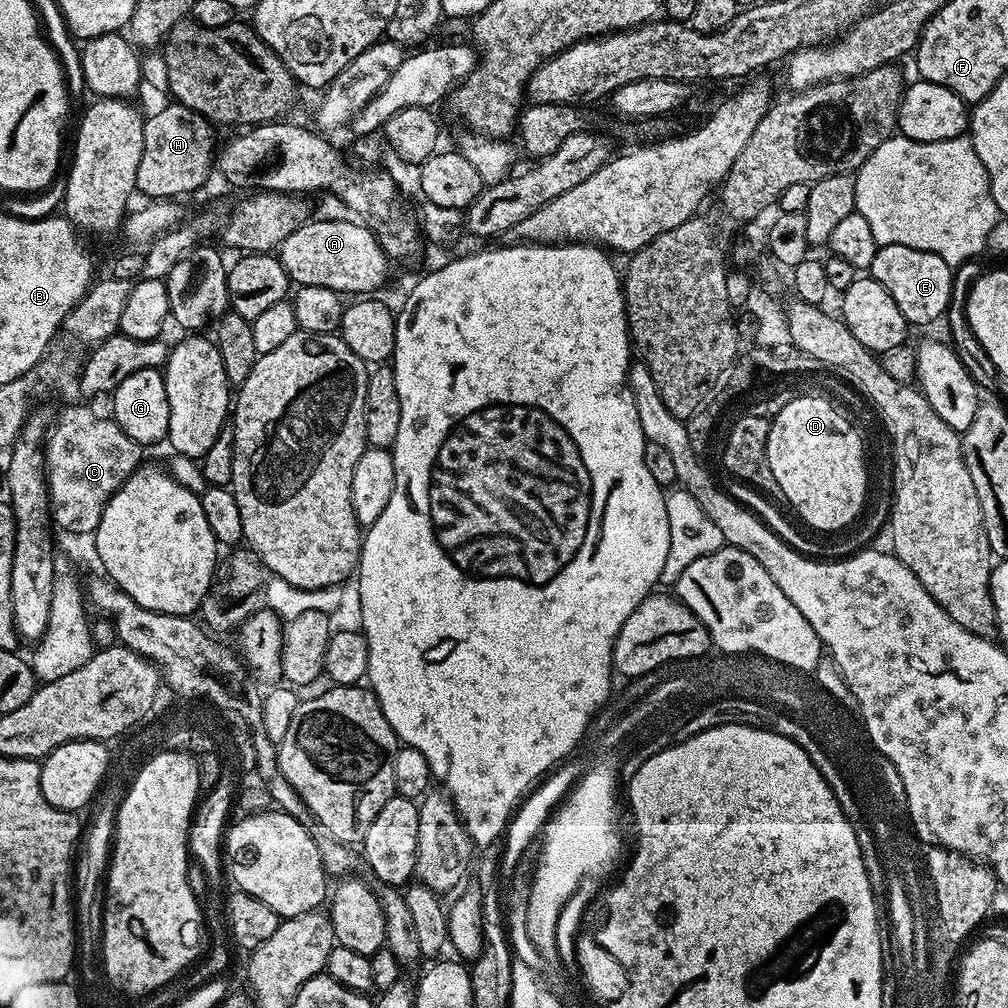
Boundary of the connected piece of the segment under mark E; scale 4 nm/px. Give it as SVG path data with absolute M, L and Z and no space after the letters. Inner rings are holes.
M882 245L877 247L870 269L872 279L886 286L886 294L894 298L898 310L907 318L909 325L925 326L932 319L945 315L948 311L954 268L947 265L938 254L926 250L911 249L904 245Z

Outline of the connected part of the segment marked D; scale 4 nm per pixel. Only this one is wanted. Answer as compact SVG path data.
M797 394L792 401L787 402L782 410L778 411L776 416L771 418L769 426L769 440L766 442L766 458L769 459L770 471L774 476L776 482L782 488L784 500L787 503L792 503L792 508L809 524L812 528L817 528L817 533L831 534L840 528L846 527L854 517L859 514L864 508L864 500L868 496L870 487L870 479L868 480L868 468L864 465L864 444L860 441L860 436L856 433L856 428L831 404L828 400L823 400L820 396L804 396L804 394Z

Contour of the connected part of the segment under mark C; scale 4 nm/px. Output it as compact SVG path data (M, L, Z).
M72 404L69 408L64 408L60 412L60 417L55 417L54 427L49 431L46 437L46 443L44 445L44 458L46 461L46 467L48 470L48 497L52 500L52 519L55 527L60 528L64 532L73 532L76 536L88 536L91 537L95 533L98 522L102 522L102 510L106 510L106 502L110 502L110 498L115 494L119 488L126 483L130 478L130 474L135 472L142 463L141 445L134 442L134 438L130 438L130 434L126 434L126 430L122 430L117 426L115 420L109 418L107 415L99 416L92 408L87 408L84 404Z

